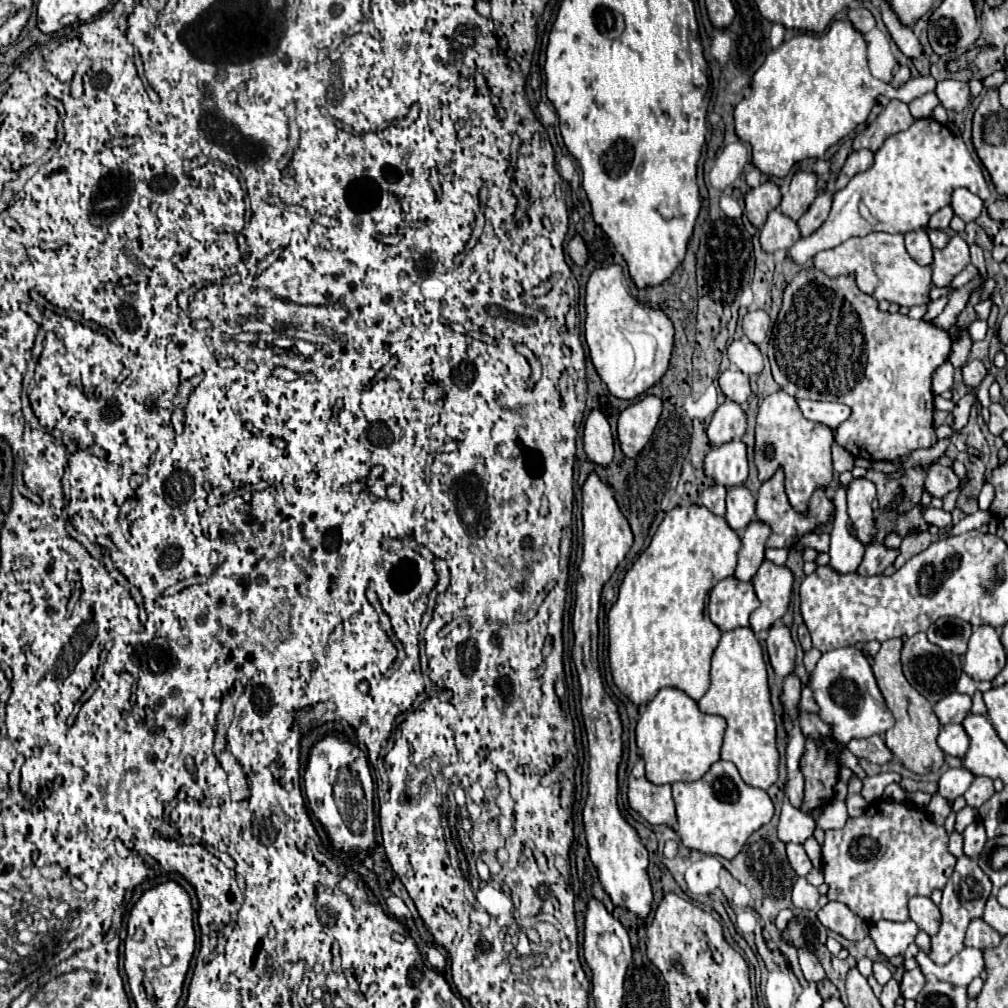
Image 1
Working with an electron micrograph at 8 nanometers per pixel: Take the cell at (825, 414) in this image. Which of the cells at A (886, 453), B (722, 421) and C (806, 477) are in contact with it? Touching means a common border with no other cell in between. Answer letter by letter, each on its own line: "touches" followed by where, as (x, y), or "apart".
A: touches (833, 401)
B: apart
C: touches (812, 419)

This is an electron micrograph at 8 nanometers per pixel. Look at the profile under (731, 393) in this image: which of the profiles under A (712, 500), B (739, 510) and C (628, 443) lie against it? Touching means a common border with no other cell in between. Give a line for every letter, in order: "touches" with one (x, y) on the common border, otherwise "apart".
A: apart
B: apart
C: apart

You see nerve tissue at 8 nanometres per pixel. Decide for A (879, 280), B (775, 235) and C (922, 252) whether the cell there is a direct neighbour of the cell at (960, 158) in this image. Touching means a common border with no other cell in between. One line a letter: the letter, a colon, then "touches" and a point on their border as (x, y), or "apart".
A: touches (856, 236)
B: touches (793, 244)
C: touches (915, 229)

